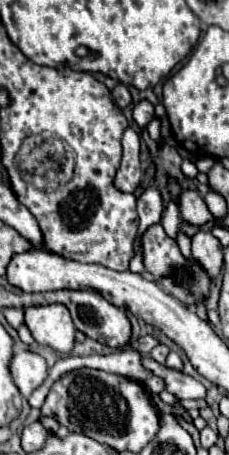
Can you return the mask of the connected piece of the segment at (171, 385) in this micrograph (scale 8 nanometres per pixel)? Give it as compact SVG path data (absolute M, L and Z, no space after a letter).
M145 357L142 359L142 365L156 377L162 377L166 381L166 391L170 391L172 395L176 395L178 399L204 399L206 397L206 389L202 383L198 383L194 377L170 369L166 365L156 363L154 359Z

